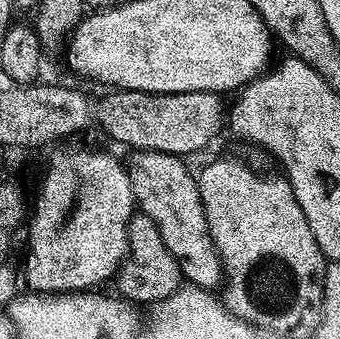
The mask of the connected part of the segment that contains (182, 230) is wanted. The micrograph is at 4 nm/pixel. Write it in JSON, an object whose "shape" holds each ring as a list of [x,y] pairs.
{"shape":[[[161,151],[143,152],[144,163],[127,164],[128,176],[132,181],[132,193],[139,210],[158,225],[166,249],[180,263],[181,276],[191,286],[216,289],[225,282],[224,262],[212,244],[210,229],[206,225],[206,213],[200,196],[200,185],[195,174],[188,172],[183,158],[167,155]]]}

